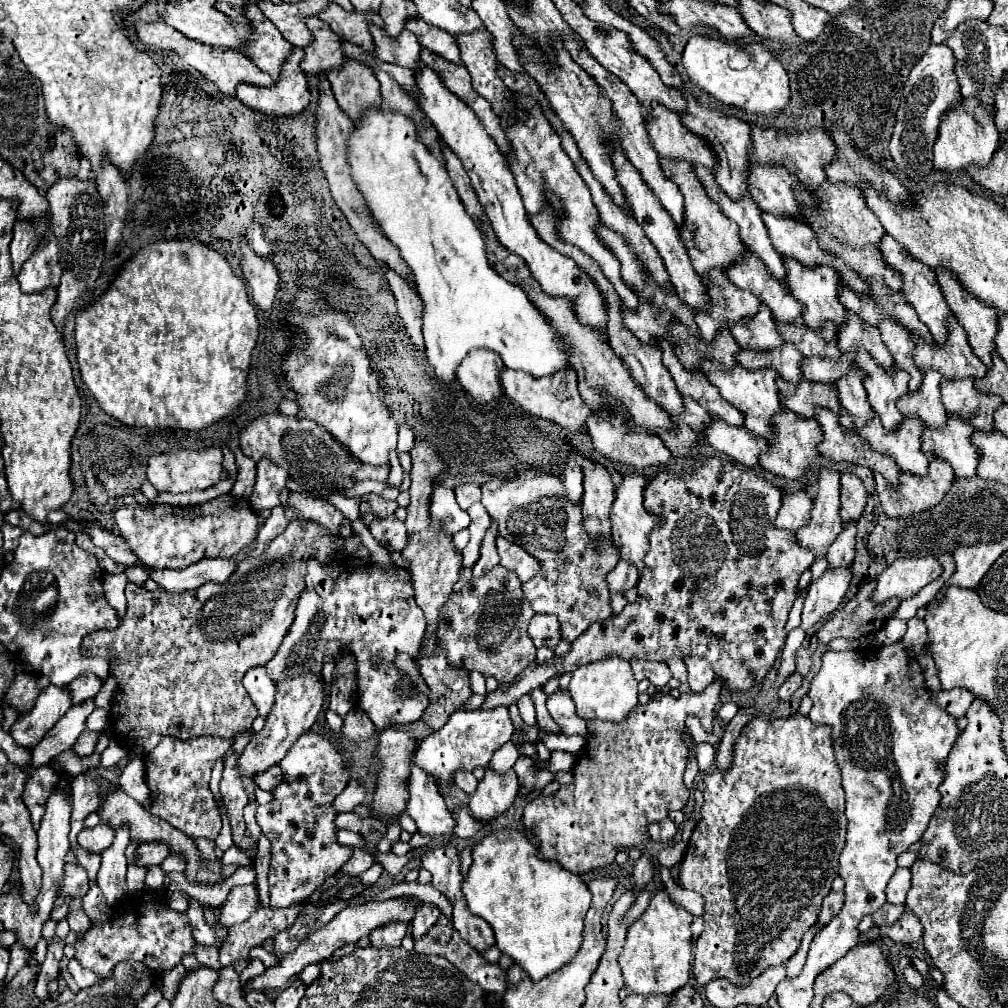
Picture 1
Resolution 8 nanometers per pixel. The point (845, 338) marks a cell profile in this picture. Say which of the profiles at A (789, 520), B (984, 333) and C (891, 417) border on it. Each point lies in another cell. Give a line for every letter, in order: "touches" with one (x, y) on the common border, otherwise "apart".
A: apart
B: apart
C: touches (874, 357)

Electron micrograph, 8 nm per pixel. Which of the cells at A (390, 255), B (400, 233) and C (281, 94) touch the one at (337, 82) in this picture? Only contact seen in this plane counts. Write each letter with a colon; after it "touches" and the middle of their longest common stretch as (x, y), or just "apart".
A: touches (335, 99)
B: touches (366, 109)
C: apart

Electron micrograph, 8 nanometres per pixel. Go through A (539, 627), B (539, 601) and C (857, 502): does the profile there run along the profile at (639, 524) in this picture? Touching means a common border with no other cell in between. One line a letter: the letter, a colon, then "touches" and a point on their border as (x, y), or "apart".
A: apart
B: touches (618, 546)
C: apart

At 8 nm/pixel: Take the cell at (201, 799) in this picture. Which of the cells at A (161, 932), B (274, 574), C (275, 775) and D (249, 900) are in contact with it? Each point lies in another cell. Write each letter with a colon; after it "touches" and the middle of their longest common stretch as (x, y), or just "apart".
A: apart
B: touches (187, 739)
C: apart
D: apart

